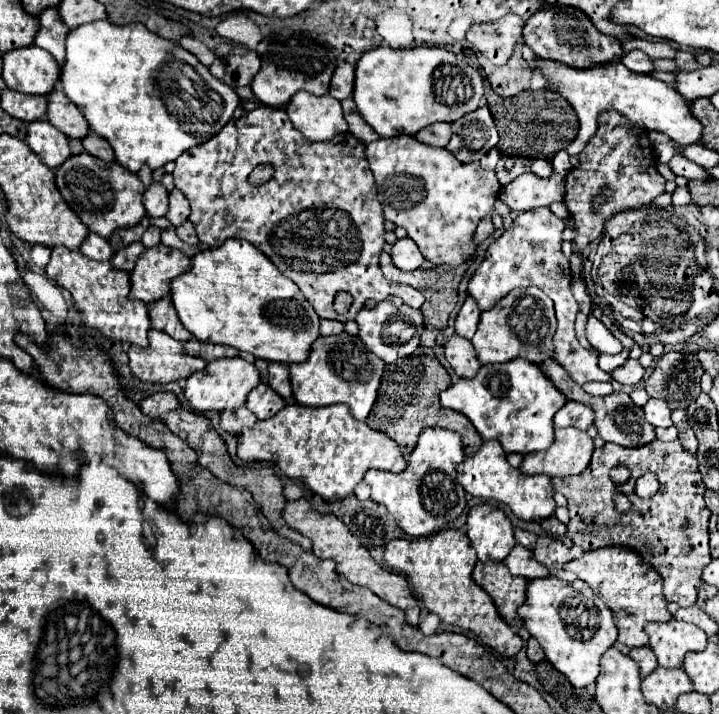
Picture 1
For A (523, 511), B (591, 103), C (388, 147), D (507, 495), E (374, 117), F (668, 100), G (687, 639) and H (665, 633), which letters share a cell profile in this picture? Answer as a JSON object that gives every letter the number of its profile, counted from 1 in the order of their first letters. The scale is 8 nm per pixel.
{"A":1,"B":2,"C":3,"D":1,"E":4,"F":2,"G":5,"H":5}

